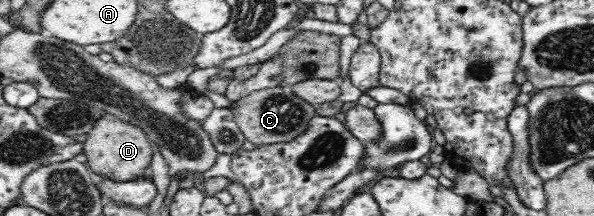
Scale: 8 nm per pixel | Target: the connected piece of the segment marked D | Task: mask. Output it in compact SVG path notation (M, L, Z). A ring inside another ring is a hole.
M104 112L94 122L85 141L83 153L87 157L88 165L97 174L119 182L127 182L146 175L144 172L150 165L152 150L148 134L142 128L117 118L116 115Z

